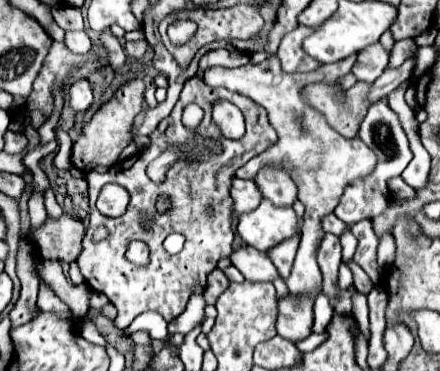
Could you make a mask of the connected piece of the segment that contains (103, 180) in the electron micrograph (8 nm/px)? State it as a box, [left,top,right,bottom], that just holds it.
[78,77,278,328]

